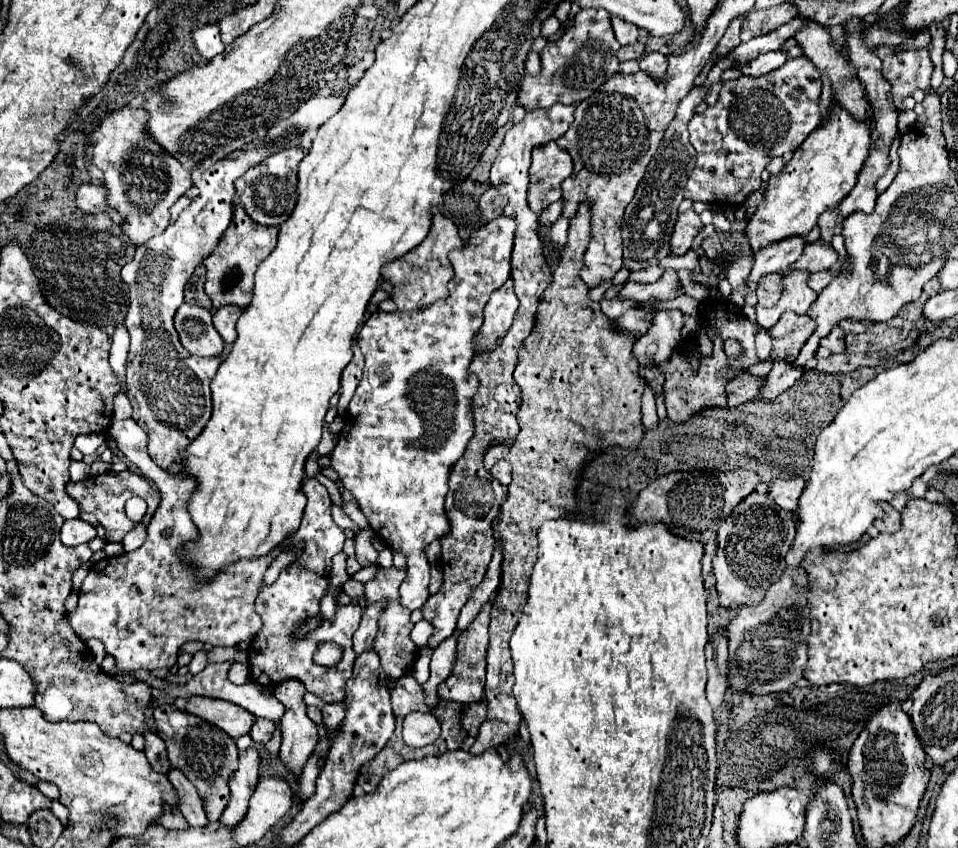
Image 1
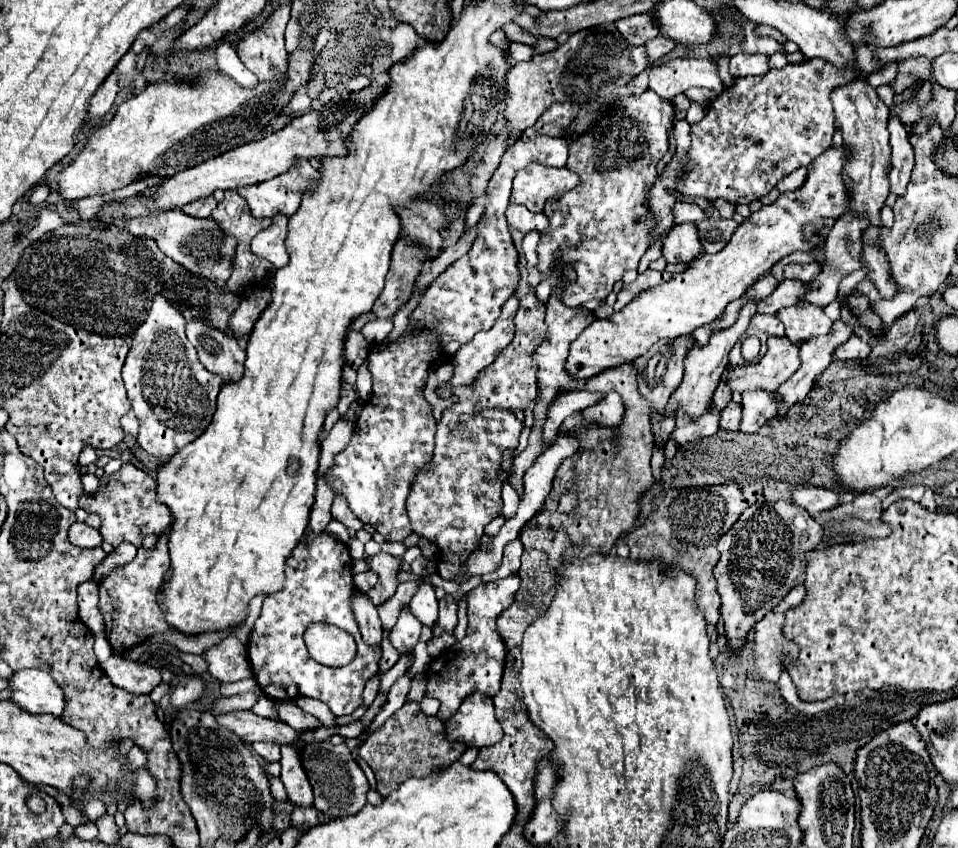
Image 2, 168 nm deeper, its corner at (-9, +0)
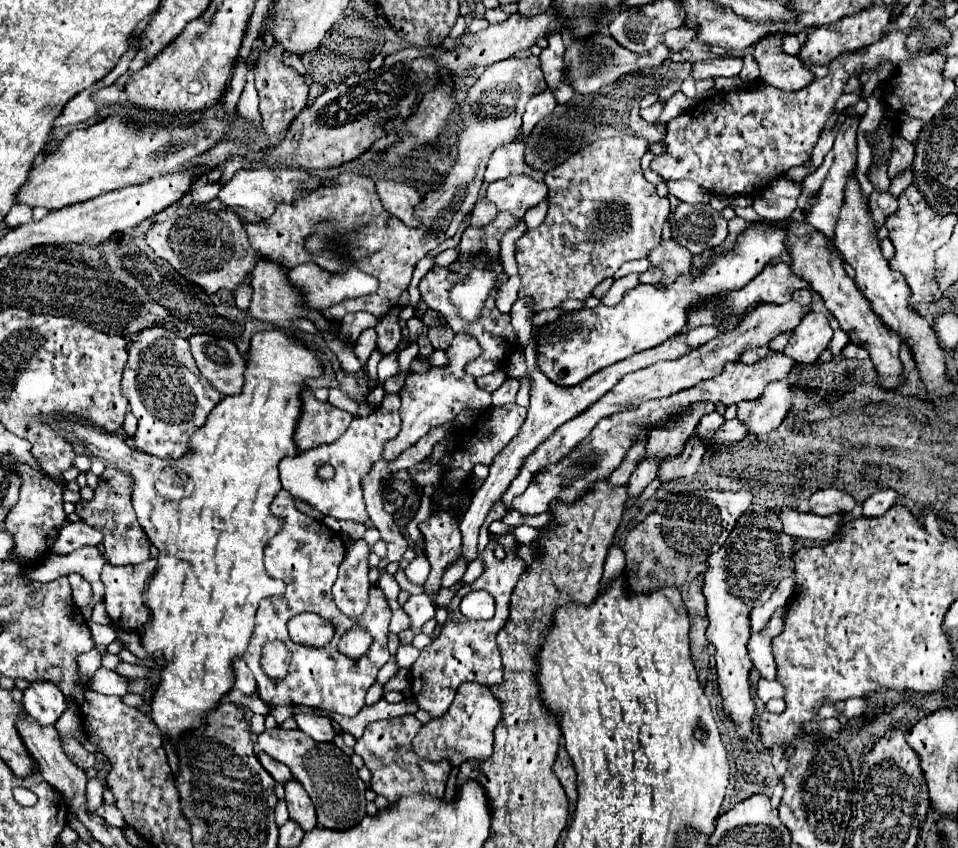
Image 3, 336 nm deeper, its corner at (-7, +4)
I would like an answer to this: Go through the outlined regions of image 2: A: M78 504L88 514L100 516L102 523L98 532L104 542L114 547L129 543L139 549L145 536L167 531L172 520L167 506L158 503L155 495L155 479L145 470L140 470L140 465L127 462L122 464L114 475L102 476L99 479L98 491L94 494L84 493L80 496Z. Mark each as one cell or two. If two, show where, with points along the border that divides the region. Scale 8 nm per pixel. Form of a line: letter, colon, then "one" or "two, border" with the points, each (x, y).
A: one

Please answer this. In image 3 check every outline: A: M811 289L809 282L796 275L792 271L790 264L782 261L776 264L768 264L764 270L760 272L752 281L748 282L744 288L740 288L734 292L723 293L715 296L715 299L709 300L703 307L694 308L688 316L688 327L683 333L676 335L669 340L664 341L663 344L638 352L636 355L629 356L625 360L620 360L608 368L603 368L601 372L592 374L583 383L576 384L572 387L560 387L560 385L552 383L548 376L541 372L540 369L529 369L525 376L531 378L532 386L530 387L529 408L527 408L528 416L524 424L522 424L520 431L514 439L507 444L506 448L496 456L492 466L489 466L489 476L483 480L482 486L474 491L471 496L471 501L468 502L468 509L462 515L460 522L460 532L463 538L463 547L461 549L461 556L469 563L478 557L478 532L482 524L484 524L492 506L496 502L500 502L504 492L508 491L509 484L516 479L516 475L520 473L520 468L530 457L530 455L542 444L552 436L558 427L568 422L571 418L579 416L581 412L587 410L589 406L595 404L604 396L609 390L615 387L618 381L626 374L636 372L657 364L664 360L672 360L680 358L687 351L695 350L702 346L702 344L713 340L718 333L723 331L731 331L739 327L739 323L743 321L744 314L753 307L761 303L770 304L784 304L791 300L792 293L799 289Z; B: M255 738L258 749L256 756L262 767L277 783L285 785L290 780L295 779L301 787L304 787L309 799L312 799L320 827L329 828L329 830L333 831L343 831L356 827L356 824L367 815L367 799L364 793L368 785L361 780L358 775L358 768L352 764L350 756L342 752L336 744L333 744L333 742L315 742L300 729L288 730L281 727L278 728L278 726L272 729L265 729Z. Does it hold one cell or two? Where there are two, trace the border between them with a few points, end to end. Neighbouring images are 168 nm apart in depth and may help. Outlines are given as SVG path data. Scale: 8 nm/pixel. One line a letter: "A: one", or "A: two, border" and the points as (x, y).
A: two, border (686, 330), (702, 324), (712, 324), (720, 331)
B: two, border (258, 750), (265, 751), (281, 762), (293, 778)

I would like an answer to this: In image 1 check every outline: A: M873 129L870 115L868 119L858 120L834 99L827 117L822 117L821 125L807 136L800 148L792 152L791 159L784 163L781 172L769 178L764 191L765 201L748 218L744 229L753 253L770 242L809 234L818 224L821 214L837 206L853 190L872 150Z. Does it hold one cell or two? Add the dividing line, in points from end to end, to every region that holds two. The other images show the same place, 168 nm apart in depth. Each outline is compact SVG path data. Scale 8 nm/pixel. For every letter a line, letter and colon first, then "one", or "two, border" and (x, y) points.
A: one

